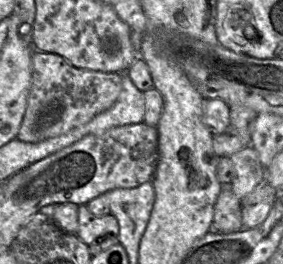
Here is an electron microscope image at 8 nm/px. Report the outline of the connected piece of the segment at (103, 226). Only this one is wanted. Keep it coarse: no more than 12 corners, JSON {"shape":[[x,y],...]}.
{"shape":[[79,206],[76,236],[85,244],[117,237],[111,214],[96,216]]}

